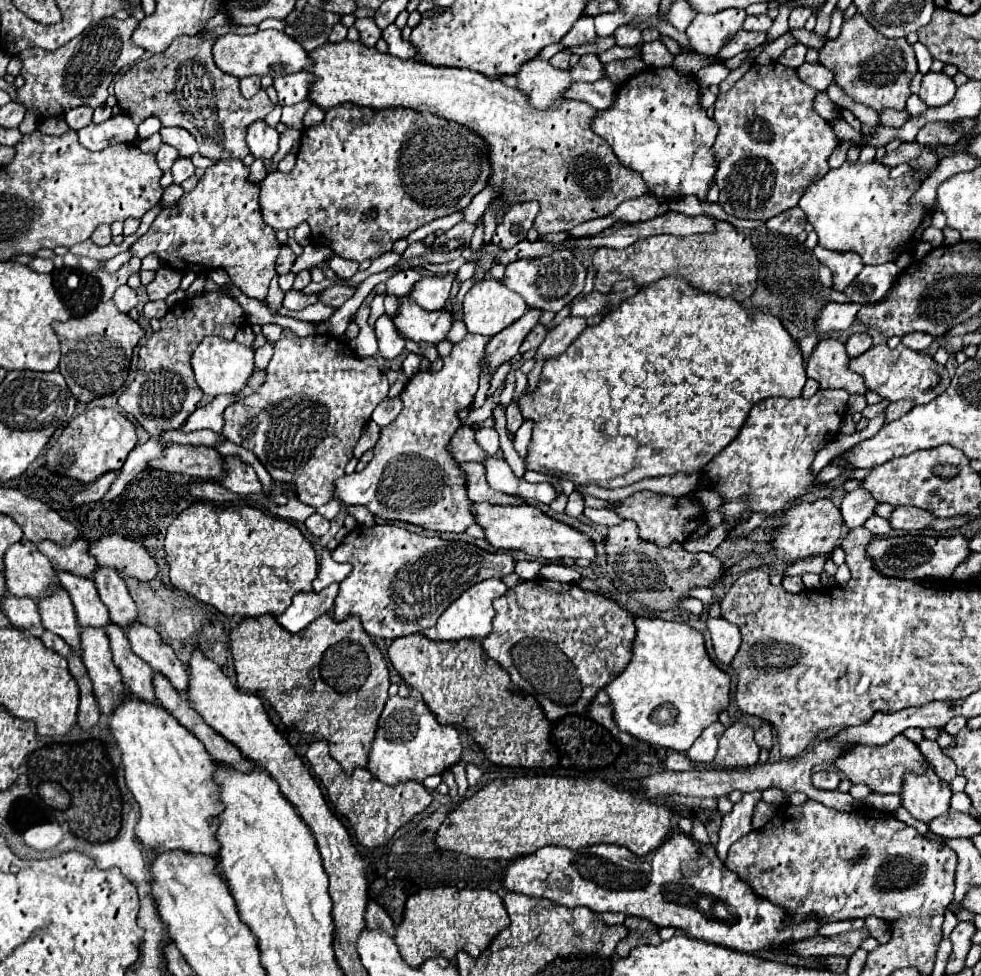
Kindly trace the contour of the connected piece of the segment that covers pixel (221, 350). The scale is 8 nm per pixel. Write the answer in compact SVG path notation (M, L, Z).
M204 337L192 353L192 369L196 375L196 383L204 391L204 395L216 397L222 393L236 393L246 387L246 381L254 371L254 351L222 337Z

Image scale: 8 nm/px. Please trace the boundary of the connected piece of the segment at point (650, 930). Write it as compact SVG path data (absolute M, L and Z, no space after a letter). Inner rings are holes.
M626 917L624 925L628 927L628 937L624 941L618 943L616 947L616 955L618 957L628 957L630 951L638 945L658 945L662 939L658 935L658 927L648 921L648 919L640 919L640 917Z

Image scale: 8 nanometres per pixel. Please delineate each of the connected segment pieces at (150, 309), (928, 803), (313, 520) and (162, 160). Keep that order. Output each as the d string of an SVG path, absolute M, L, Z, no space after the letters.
M148 301L148 303L144 305L144 317L146 317L146 319L152 319L152 317L162 319L166 313L168 313L166 301Z
M930 763L922 775L904 775L900 803L910 811L912 817L924 823L930 823L934 817L944 815L950 809L950 797L952 793L948 783L934 773Z
M318 513L310 515L310 517L304 521L304 525L306 525L308 531L310 531L312 535L316 535L316 537L322 537L322 535L330 529L330 521L324 519L324 517L318 515Z
M162 145L162 147L158 149L158 153L156 153L156 159L158 159L158 165L160 165L162 171L170 171L172 163L174 163L176 159L180 159L180 157L184 157L184 155L178 153L178 151L176 151L174 147L170 147L170 145Z

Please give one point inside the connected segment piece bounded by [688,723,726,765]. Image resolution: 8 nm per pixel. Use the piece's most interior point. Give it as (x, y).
(703, 751)

